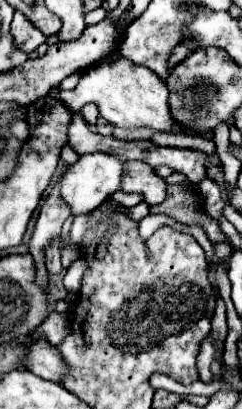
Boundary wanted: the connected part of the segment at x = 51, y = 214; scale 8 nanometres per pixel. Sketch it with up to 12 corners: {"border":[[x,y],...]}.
{"border":[[64,165],[58,181],[38,213],[30,239],[38,283],[48,287],[44,247],[60,235],[70,207],[60,197]]}

